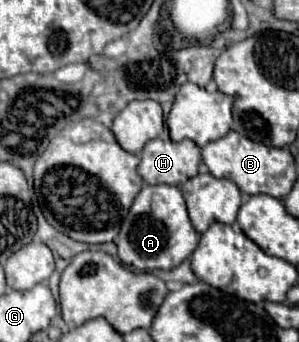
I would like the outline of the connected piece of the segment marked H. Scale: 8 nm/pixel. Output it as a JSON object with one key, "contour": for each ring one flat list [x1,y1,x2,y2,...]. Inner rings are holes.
{"contour":[[151,140,143,148,137,172,147,184,179,186,199,172,199,164,201,150,195,142]]}

